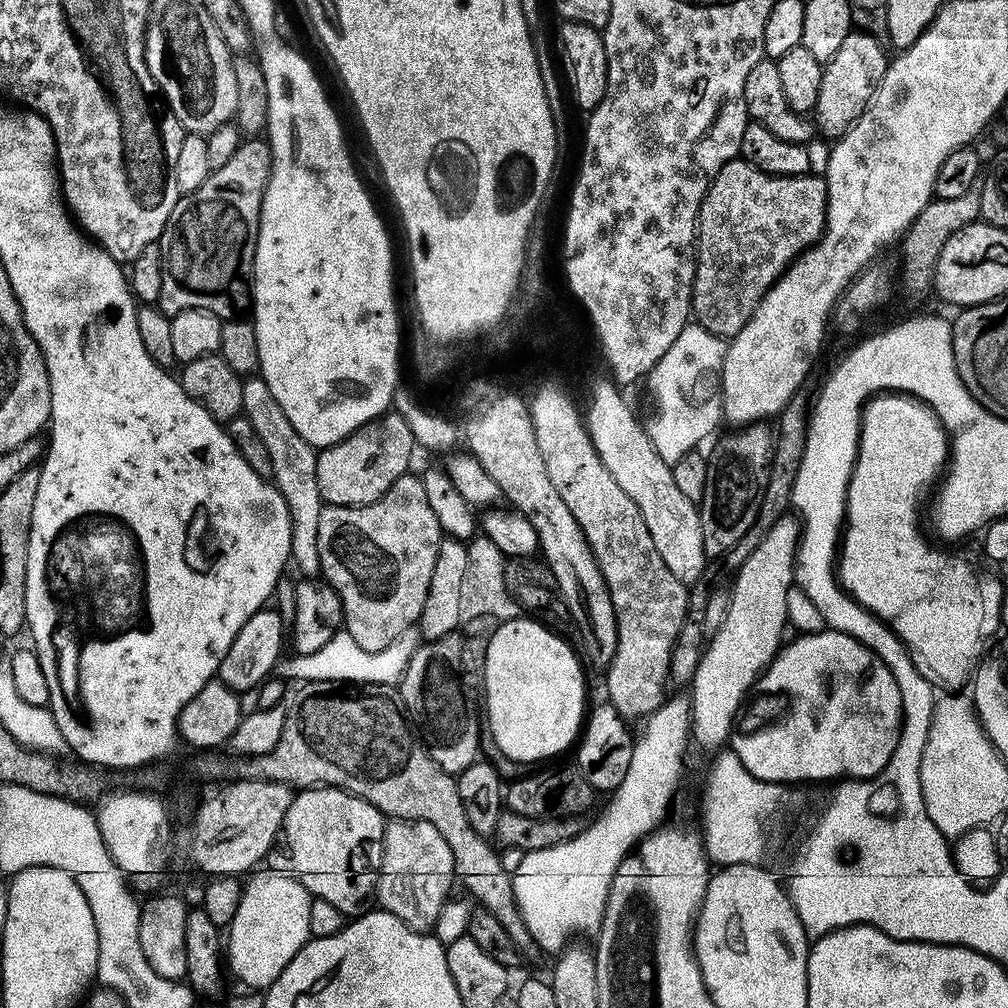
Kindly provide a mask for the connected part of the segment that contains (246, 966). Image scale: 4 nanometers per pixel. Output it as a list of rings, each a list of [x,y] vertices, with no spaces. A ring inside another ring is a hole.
[[[273,868],[255,871],[243,885],[238,911],[226,934],[226,964],[250,990],[266,990],[311,937],[310,906],[313,896],[289,873]]]

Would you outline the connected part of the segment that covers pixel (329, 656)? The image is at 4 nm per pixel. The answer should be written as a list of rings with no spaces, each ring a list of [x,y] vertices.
[[[419,627],[407,628],[386,646],[385,650],[366,651],[355,642],[348,632],[343,630],[331,636],[331,641],[326,642],[317,653],[306,655],[281,656],[276,660],[272,668],[273,677],[286,682],[300,680],[301,683],[312,683],[314,681],[338,681],[340,683],[354,684],[380,684],[397,685],[404,676],[405,668],[410,658],[415,654],[422,642]]]

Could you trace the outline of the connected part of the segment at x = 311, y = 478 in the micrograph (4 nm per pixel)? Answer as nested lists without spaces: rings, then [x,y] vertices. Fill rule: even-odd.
[[[248,378],[242,386],[242,415],[258,430],[258,438],[266,446],[270,453],[270,466],[272,467],[272,480],[276,489],[282,494],[286,506],[290,510],[290,522],[292,523],[292,554],[291,563],[304,578],[312,578],[320,571],[320,559],[318,558],[318,514],[322,507],[320,491],[318,490],[318,470],[316,466],[317,449],[290,426],[290,418],[282,406],[278,406],[278,398],[266,382],[259,378]]]

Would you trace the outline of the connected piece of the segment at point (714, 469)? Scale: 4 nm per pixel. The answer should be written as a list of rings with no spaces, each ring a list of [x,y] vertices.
[[[764,422],[746,424],[732,430],[720,440],[716,453],[708,461],[708,481],[704,497],[699,500],[700,521],[704,535],[705,557],[725,555],[758,518],[758,506],[762,506],[762,494],[766,494],[766,482],[770,478],[774,432]]]

